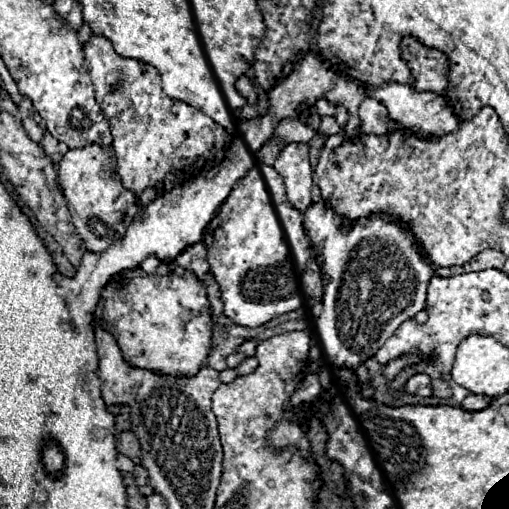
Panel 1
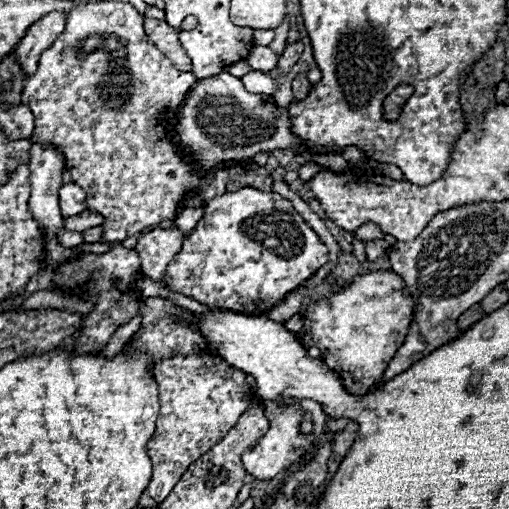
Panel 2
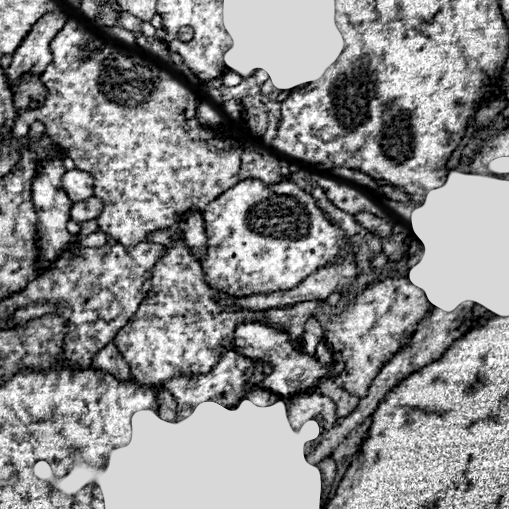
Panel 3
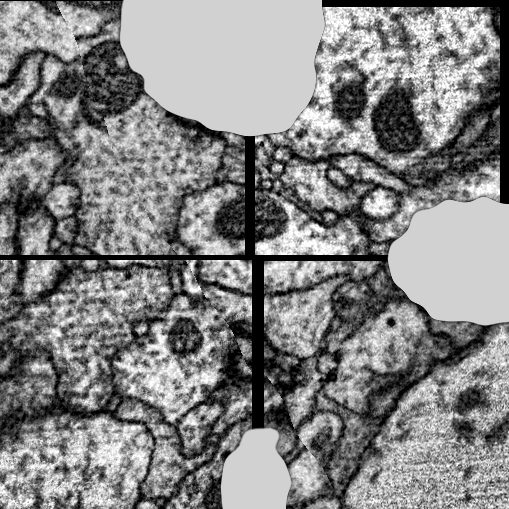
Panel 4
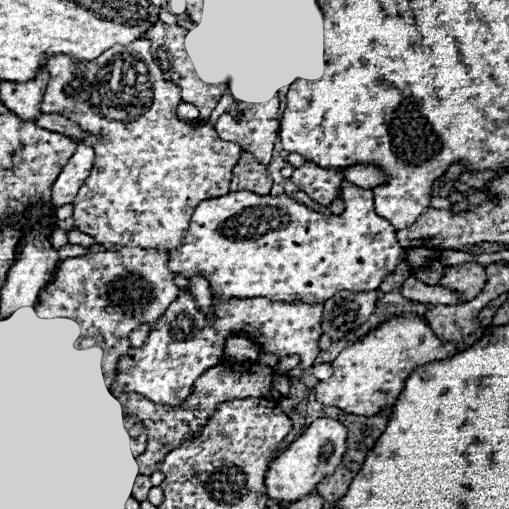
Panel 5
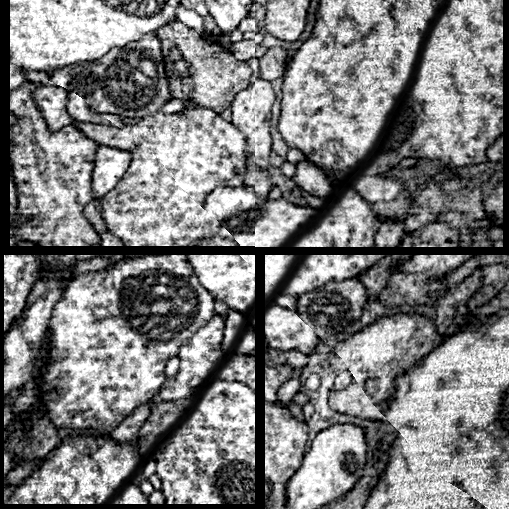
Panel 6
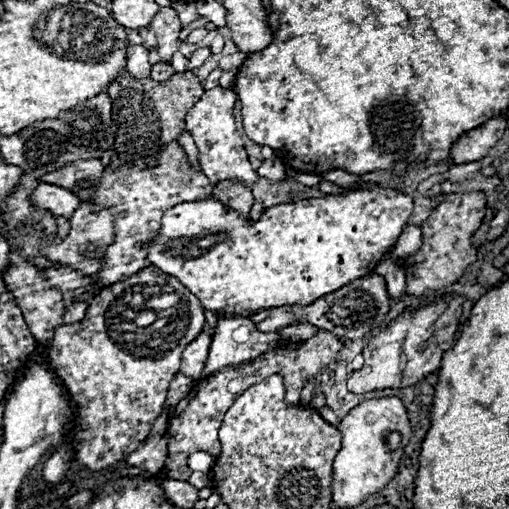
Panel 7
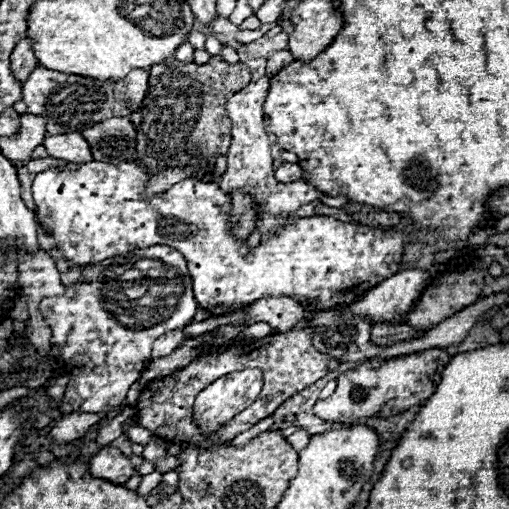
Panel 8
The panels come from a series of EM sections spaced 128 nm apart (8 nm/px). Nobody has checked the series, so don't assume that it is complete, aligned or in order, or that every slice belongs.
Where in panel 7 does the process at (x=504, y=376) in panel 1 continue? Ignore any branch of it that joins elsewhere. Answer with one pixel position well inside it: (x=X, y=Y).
(x=248, y=26)

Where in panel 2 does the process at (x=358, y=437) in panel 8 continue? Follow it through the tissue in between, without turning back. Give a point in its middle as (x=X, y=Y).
(x=294, y=424)

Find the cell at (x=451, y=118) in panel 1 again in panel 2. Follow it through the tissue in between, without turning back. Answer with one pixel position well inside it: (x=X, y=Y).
(x=47, y=164)

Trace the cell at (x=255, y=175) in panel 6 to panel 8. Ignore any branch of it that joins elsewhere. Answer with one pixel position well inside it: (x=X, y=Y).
(x=243, y=219)

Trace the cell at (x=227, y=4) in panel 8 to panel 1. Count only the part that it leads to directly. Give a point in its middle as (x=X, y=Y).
(x=456, y=312)

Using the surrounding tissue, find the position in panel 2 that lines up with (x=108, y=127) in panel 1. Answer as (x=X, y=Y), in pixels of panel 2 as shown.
(x=208, y=447)

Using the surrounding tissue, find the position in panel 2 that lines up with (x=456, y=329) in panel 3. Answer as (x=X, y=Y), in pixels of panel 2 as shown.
(x=449, y=339)

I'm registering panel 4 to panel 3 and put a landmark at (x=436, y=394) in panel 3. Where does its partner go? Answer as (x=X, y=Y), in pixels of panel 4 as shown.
(x=434, y=401)

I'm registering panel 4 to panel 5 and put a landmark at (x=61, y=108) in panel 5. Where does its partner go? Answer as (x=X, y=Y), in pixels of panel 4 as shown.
(x=55, y=117)

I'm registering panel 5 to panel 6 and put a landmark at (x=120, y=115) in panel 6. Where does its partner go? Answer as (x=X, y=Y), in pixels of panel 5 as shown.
(x=111, y=125)

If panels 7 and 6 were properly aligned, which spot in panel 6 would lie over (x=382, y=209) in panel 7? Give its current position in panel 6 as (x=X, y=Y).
(x=356, y=214)

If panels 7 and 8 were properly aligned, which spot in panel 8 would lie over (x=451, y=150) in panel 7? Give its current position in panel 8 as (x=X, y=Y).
(x=470, y=200)

